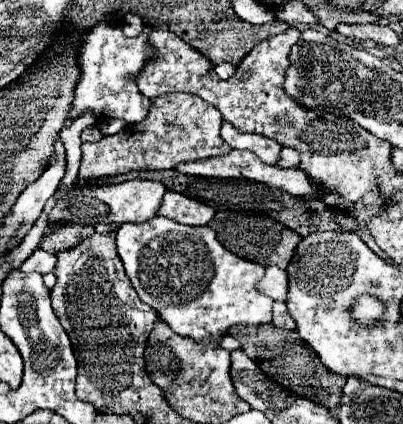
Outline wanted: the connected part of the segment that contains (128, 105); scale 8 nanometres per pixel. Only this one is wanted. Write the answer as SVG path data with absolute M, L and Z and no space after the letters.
M97 23L95 27L89 27L77 47L77 67L81 77L75 85L69 119L77 119L91 111L97 119L125 119L127 123L143 121L149 111L149 99L137 89L137 83L129 79L129 75L139 75L143 61L153 55L155 49L149 45L149 31L143 31L139 37L127 37L123 35L121 25Z

